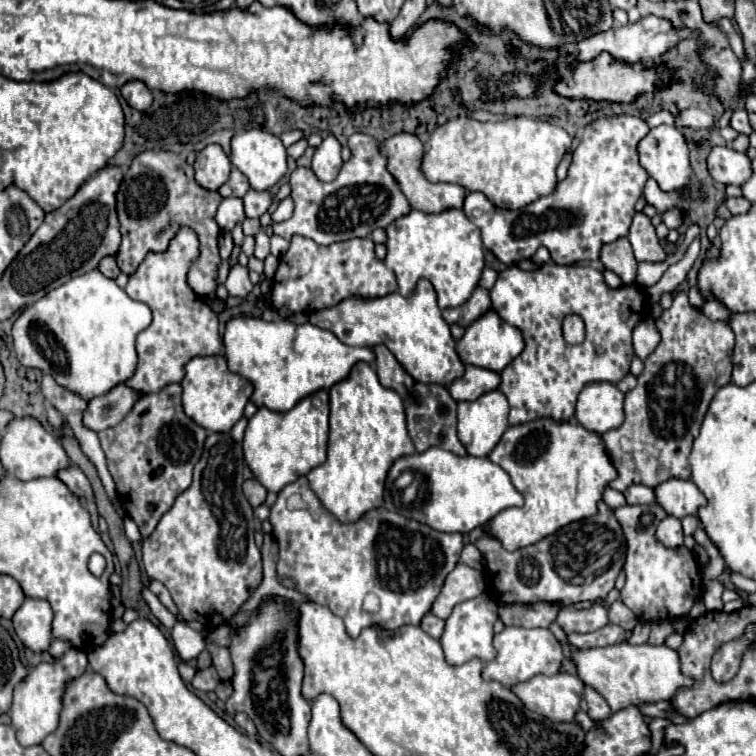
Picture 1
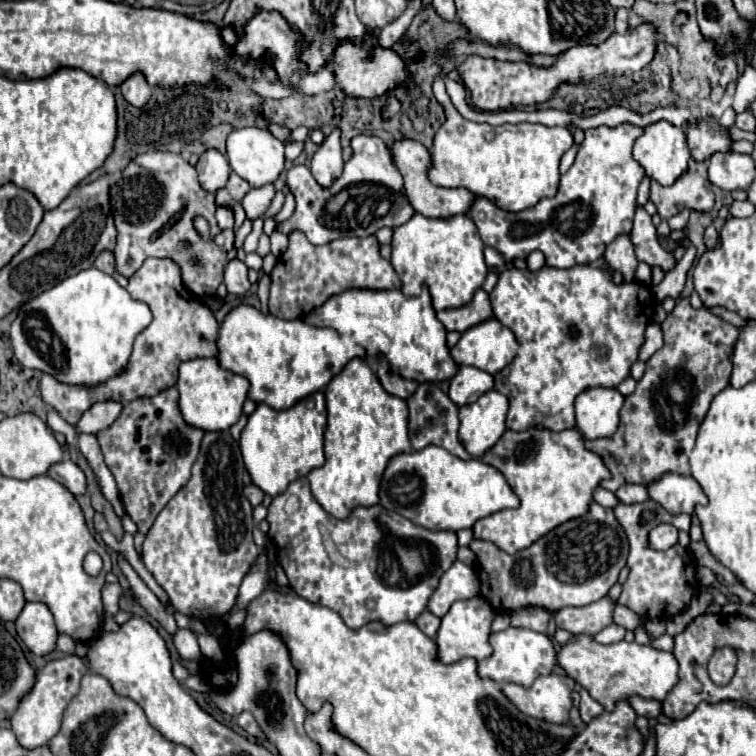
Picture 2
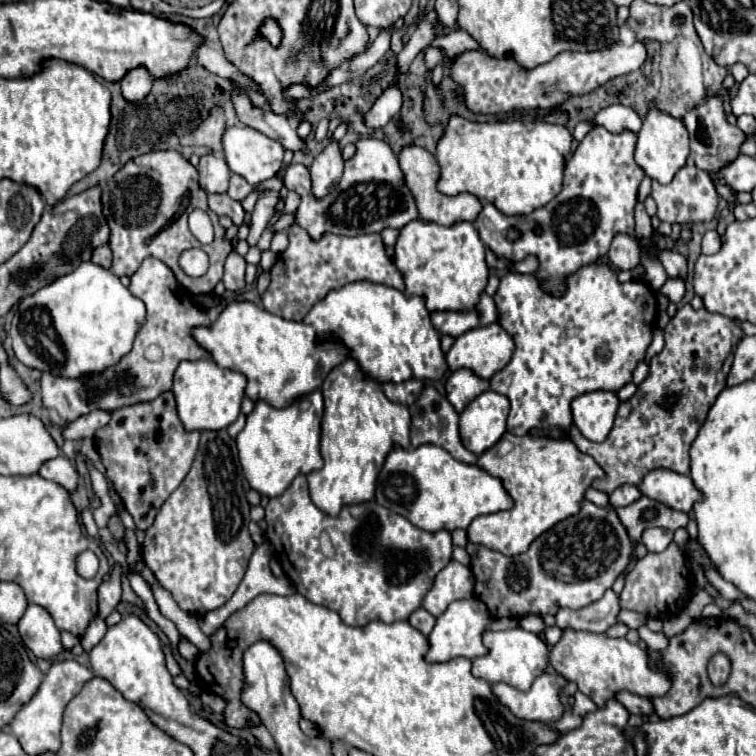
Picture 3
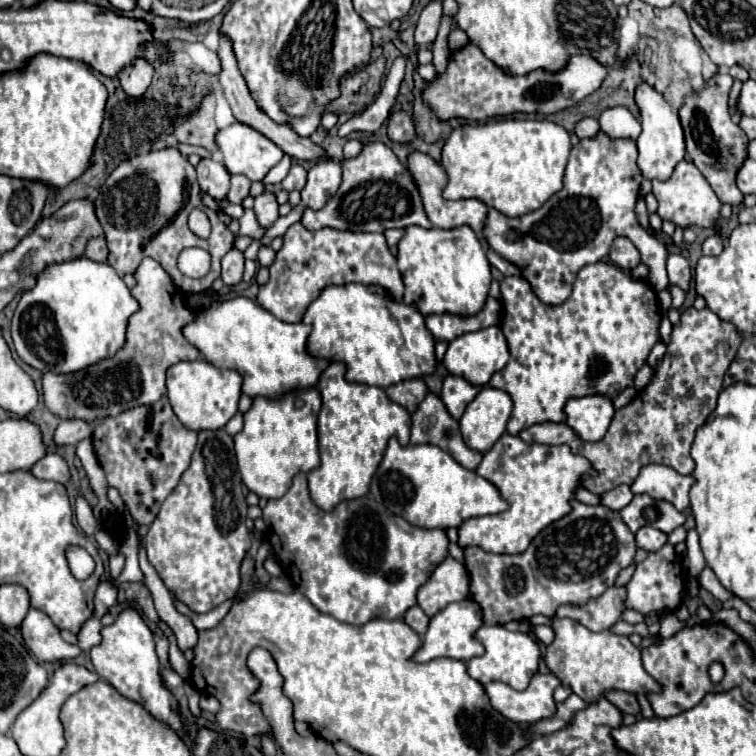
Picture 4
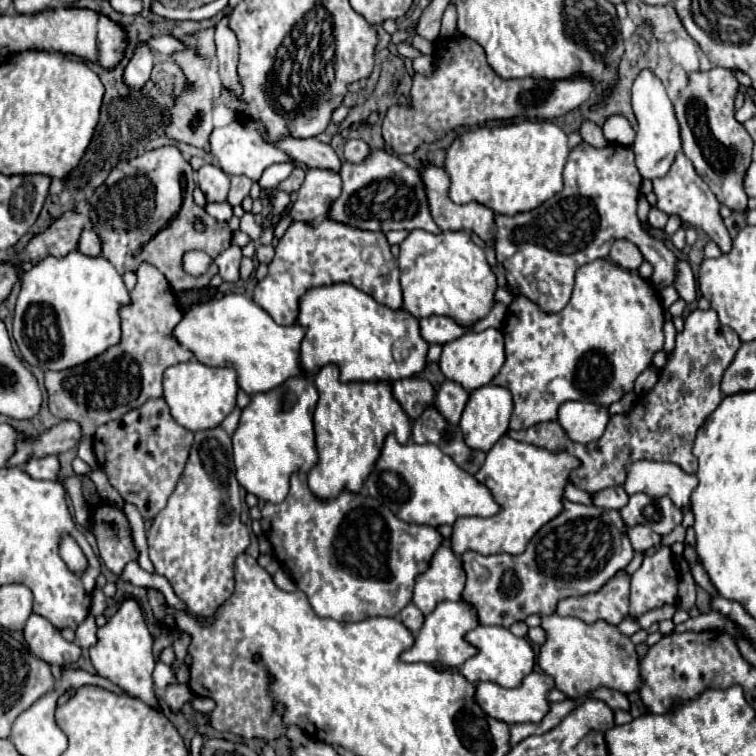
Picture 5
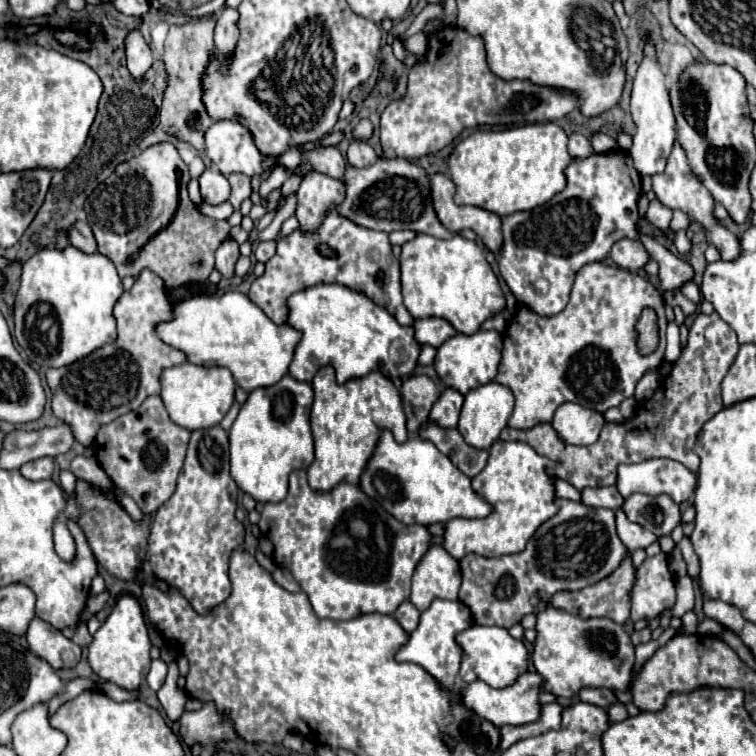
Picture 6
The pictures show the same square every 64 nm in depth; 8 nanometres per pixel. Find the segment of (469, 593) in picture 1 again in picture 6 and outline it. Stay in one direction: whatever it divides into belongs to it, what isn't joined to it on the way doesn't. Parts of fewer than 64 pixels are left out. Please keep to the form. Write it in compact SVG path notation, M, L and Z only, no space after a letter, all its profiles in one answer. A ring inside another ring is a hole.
M432 546L412 576L410 602L420 610L428 610L432 600L458 600L460 564L444 546Z

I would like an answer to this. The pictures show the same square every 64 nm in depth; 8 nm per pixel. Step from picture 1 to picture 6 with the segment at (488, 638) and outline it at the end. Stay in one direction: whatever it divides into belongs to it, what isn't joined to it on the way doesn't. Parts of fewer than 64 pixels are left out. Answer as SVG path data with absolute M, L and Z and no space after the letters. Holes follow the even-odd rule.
M434 600L432 606L428 610L422 612L418 628L410 634L406 646L402 646L396 654L398 662L414 662L420 664L424 670L428 670L436 680L440 680L440 684L444 684L444 688L454 690L456 686L456 676L460 670L460 662L462 662L462 648L456 642L456 634L460 634L462 630L470 628L474 624L472 620L472 612L466 604L462 602L452 602L452 600Z

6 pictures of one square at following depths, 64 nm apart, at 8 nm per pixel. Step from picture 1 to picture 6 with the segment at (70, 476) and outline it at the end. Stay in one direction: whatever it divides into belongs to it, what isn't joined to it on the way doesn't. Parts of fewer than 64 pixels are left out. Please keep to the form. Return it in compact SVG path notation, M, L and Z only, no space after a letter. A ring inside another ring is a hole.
M40 458L40 460L32 460L28 464L24 464L20 468L22 476L26 476L28 480L44 480L44 478L52 478L54 472L54 460L48 458Z

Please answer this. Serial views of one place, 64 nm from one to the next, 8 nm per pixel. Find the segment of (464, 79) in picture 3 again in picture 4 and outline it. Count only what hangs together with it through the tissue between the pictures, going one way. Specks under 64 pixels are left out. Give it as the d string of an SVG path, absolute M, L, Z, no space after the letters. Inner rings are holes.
M468 44L468 48L450 54L446 72L434 78L430 88L424 92L424 100L440 120L448 120L454 116L484 120L490 116L506 116L512 112L554 114L598 90L608 72L610 66L598 62L592 56L570 56L568 64L558 72L534 70L524 76L514 76L488 60L476 44Z

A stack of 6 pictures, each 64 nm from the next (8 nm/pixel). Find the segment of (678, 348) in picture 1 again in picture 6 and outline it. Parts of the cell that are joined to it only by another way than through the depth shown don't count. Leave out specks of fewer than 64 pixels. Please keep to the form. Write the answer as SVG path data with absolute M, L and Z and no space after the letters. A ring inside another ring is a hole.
M698 312L688 330L688 342L682 348L678 360L672 364L668 378L662 380L660 388L654 392L650 400L642 400L636 408L634 418L626 422L608 422L602 428L602 434L596 444L590 446L572 446L564 444L564 440L554 434L552 424L538 424L528 430L504 428L502 440L518 440L530 444L542 456L558 462L558 466L550 468L552 476L570 482L574 488L598 488L598 486L614 486L618 478L620 464L642 462L648 458L670 458L684 464L692 474L698 474L700 458L694 454L694 444L700 428L706 420L710 420L724 404L720 396L720 382L726 376L730 364L738 354L736 332L716 316Z

